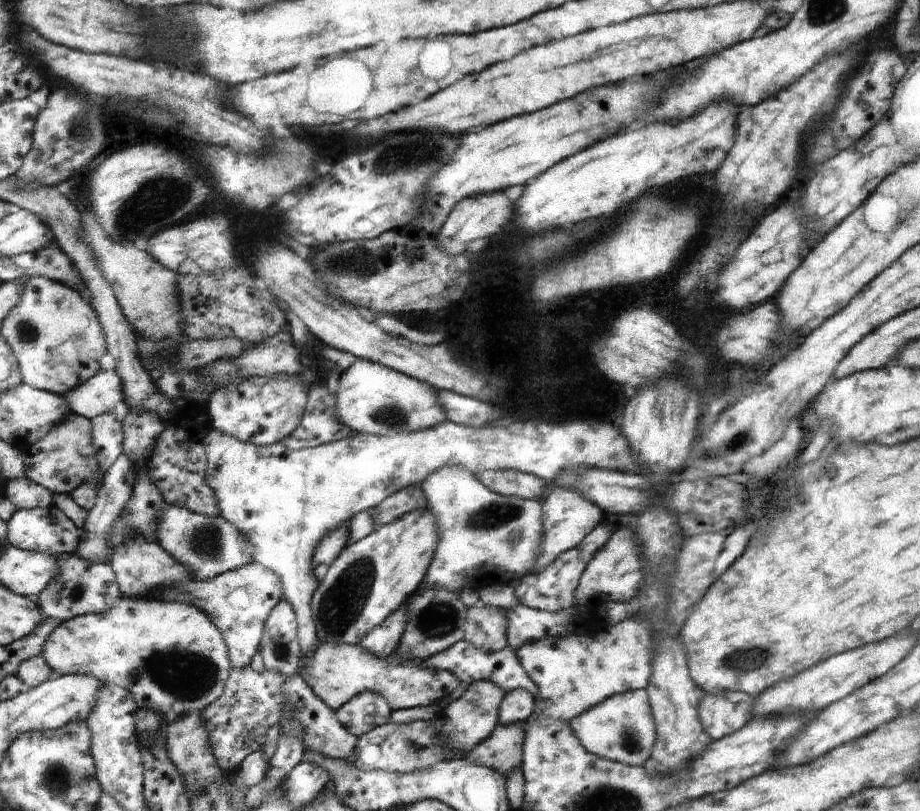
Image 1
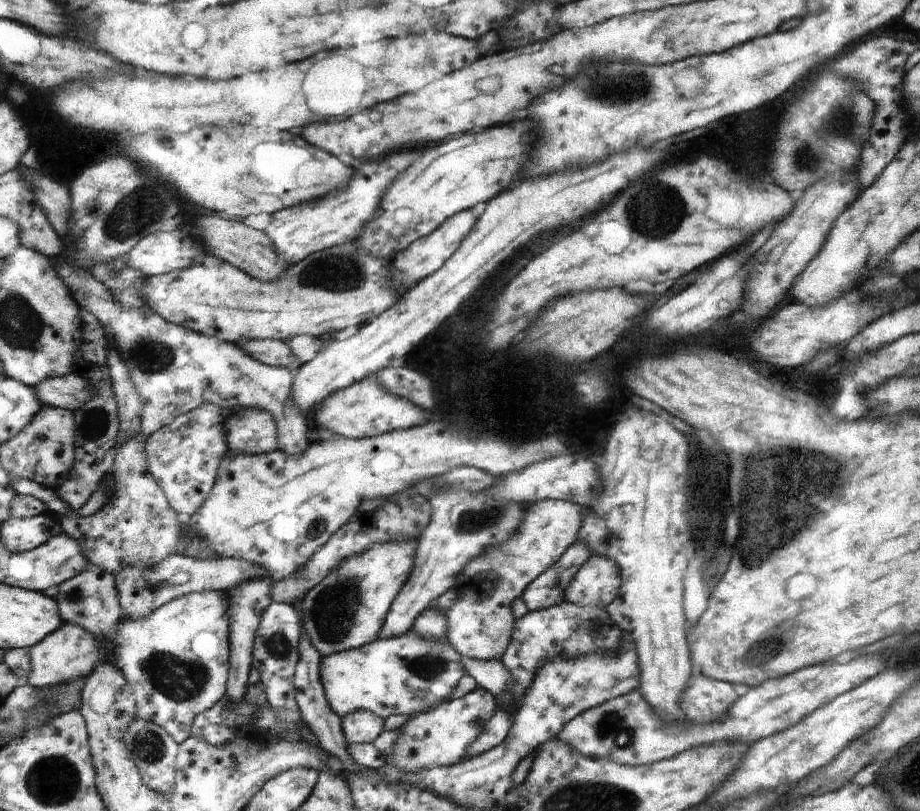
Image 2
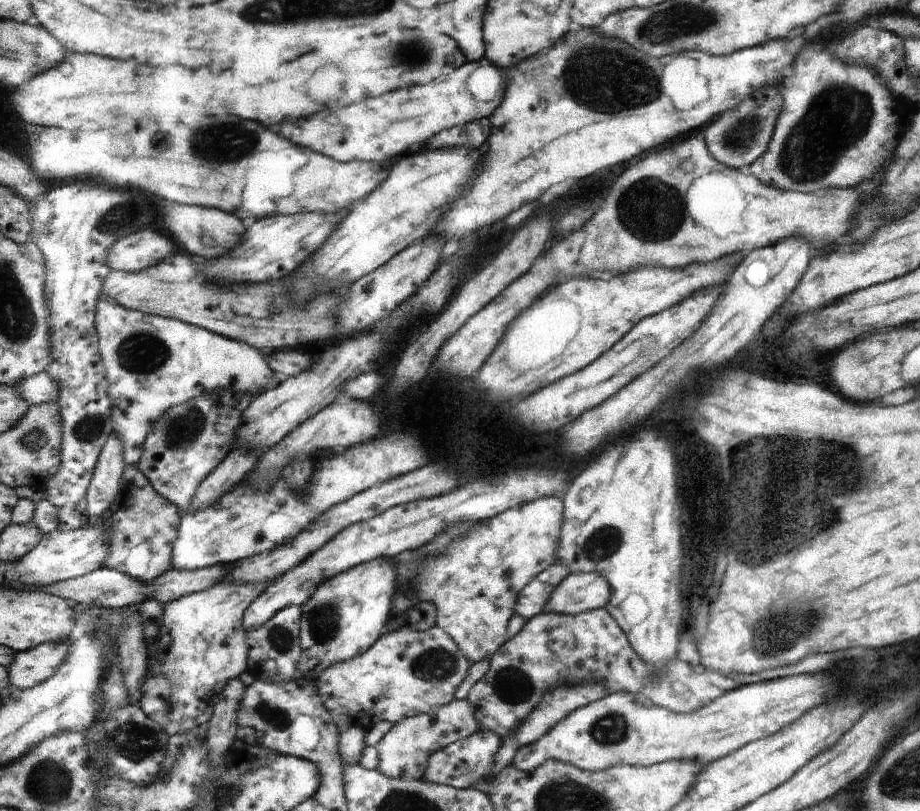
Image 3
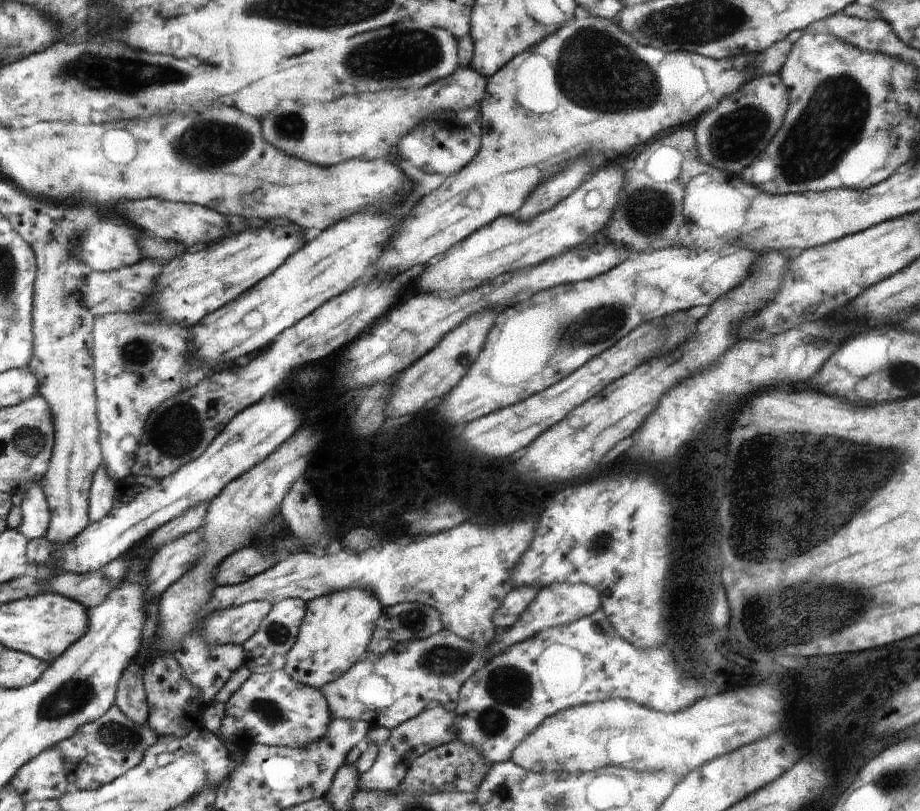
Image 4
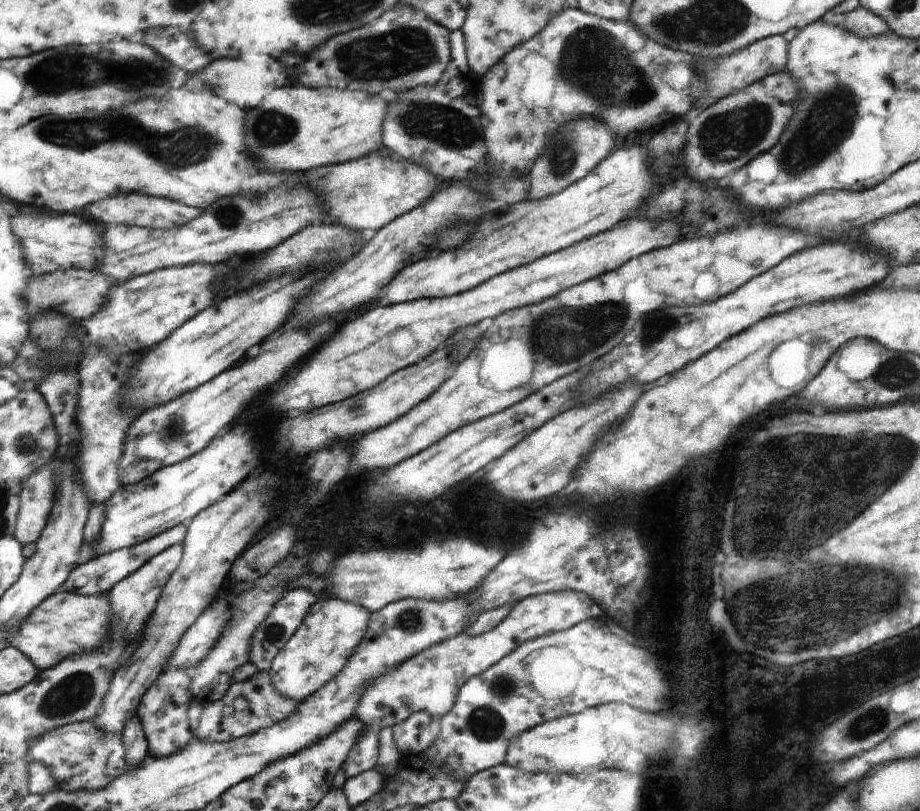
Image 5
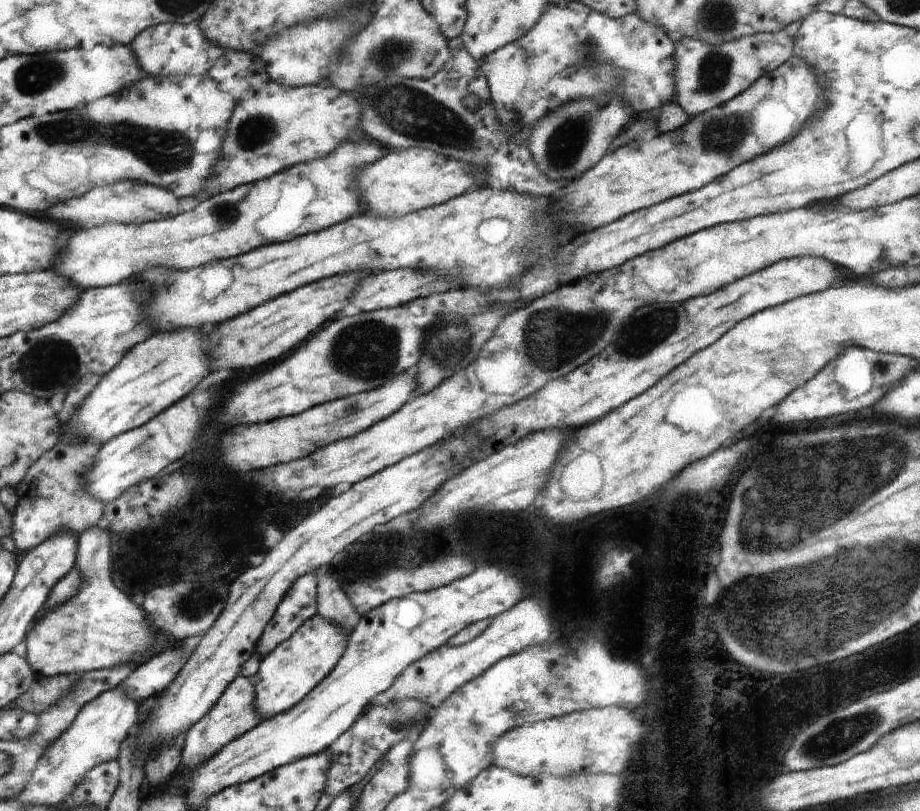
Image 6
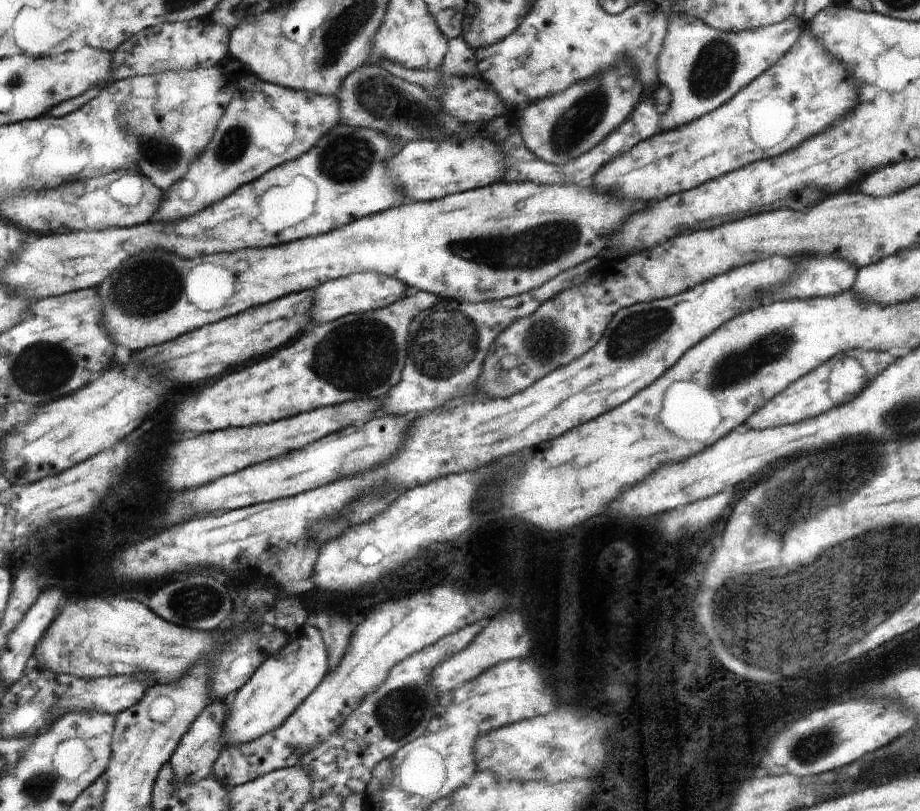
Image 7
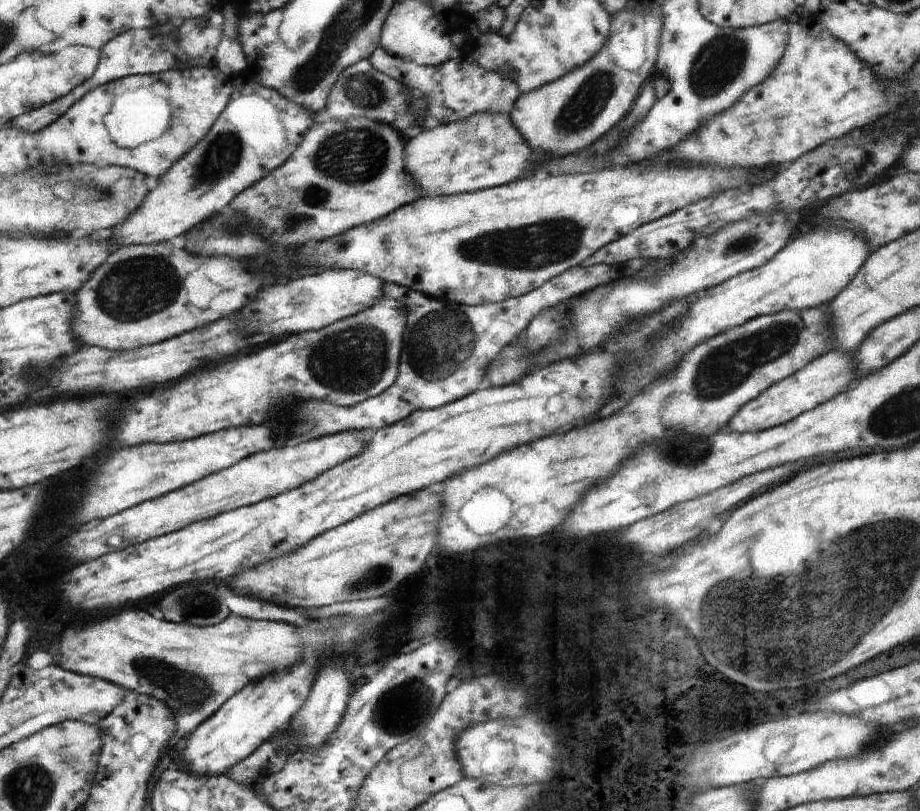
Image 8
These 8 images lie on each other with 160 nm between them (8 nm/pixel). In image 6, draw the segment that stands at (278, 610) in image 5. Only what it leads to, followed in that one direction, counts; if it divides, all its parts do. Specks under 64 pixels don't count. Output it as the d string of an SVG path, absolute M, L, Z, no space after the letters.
M306 572L298 578L281 604L270 624L263 630L256 652L264 658L281 642L288 640L300 626L318 612L318 582L316 573Z

